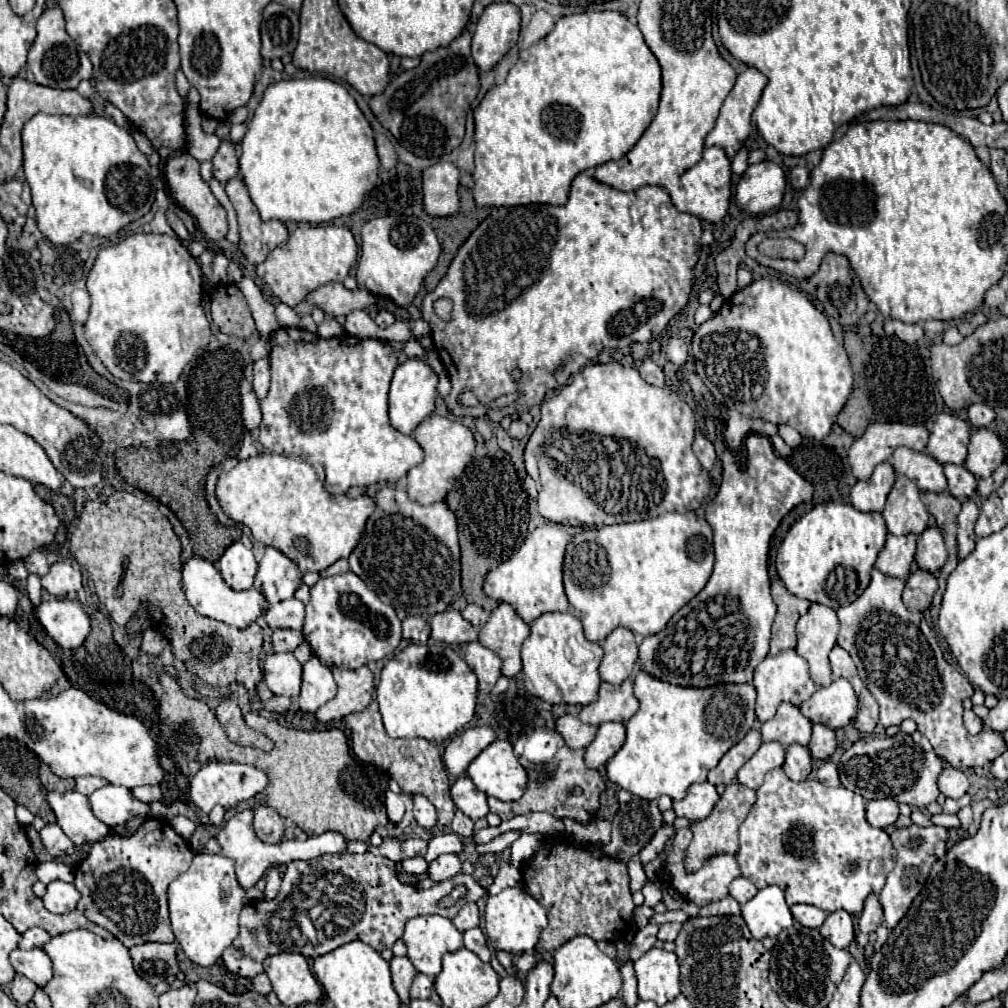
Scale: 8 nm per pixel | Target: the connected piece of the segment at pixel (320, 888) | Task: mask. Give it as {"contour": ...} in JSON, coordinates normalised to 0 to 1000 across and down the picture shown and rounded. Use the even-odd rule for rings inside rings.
{"contour":[[[362,845],[362,847],[322,847],[318,851],[305,853],[305,855],[295,853],[295,855],[285,857],[281,877],[279,877],[275,891],[255,893],[255,895],[245,897],[239,903],[239,909],[237,909],[239,927],[221,944],[221,956],[231,966],[237,966],[241,970],[251,970],[257,964],[261,964],[261,952],[265,948],[279,946],[279,944],[293,944],[293,946],[301,946],[303,950],[314,950],[314,948],[324,946],[324,944],[328,944],[344,935],[350,935],[350,933],[358,933],[358,935],[366,937],[368,940],[372,940],[374,944],[378,944],[382,940],[388,940],[392,937],[392,933],[398,931],[400,919],[406,911],[422,909],[422,907],[436,907],[441,911],[449,911],[461,895],[473,895],[479,887],[481,887],[481,883],[471,875],[471,871],[465,867],[459,867],[459,865],[451,867],[451,871],[445,871],[441,875],[434,875],[428,881],[404,879],[404,877],[396,875],[392,855],[388,855],[386,851],[380,851],[380,849],[372,849],[368,845]],[[453,877],[461,877],[465,881],[465,887],[447,901],[436,901],[436,893],[439,889],[443,889],[447,885],[447,881]]]}

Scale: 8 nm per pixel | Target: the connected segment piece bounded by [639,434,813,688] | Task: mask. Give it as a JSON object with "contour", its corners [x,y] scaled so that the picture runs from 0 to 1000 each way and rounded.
{"contour":[[[743,431],[737,438],[737,448],[731,450],[727,446],[719,446],[717,450],[717,478],[715,478],[715,484],[711,488],[711,492],[707,494],[707,498],[701,500],[699,504],[699,514],[701,518],[705,520],[707,524],[707,541],[709,558],[707,563],[707,569],[703,573],[703,577],[699,579],[699,583],[686,595],[682,597],[660,621],[660,625],[656,625],[654,629],[648,629],[648,631],[642,631],[636,635],[634,639],[634,657],[636,657],[636,663],[640,663],[642,669],[646,669],[648,673],[652,675],[658,675],[658,677],[664,677],[664,679],[670,679],[670,681],[691,681],[691,683],[699,683],[699,681],[709,681],[709,679],[723,679],[723,677],[729,677],[729,679],[737,679],[737,677],[745,677],[747,675],[747,665],[749,661],[763,649],[763,633],[765,633],[765,619],[767,619],[767,613],[769,613],[769,597],[763,589],[763,569],[761,569],[761,548],[763,548],[763,536],[765,536],[765,530],[769,528],[769,524],[773,522],[775,514],[787,506],[791,500],[795,498],[803,498],[807,492],[807,482],[795,474],[781,458],[779,454],[775,454],[769,446],[767,446],[767,440],[761,433],[757,431]]]}

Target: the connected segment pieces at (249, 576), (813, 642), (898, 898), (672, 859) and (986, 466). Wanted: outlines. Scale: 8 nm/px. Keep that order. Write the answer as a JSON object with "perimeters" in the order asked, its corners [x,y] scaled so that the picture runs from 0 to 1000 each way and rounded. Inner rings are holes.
{"perimeters":[[[[231,538],[217,554],[217,567],[231,585],[247,585],[255,567],[251,546],[241,542],[241,538]]],[[[805,599],[801,609],[791,617],[791,649],[801,655],[803,669],[809,681],[822,681],[826,677],[822,663],[822,647],[832,629],[832,615],[826,603]]],[[[904,817],[900,821],[888,821],[882,829],[884,829],[886,841],[890,843],[890,859],[880,867],[880,875],[878,875],[878,879],[876,879],[874,887],[872,887],[872,895],[874,895],[876,903],[878,903],[878,917],[880,917],[882,923],[886,923],[890,919],[890,915],[900,907],[906,891],[912,887],[912,883],[920,875],[922,865],[924,865],[924,859],[930,853],[928,851],[928,837],[930,837],[930,833],[939,831],[939,821]],[[904,829],[914,829],[916,831],[916,837],[908,845],[906,843],[904,845],[898,843],[898,833],[904,831]]],[[[674,821],[672,827],[670,827],[668,843],[664,845],[664,849],[662,849],[660,857],[658,857],[658,873],[662,873],[680,893],[689,895],[691,899],[701,899],[701,897],[705,897],[705,895],[711,895],[711,893],[719,891],[719,889],[723,887],[723,885],[721,885],[723,877],[725,877],[731,869],[735,869],[733,859],[731,859],[731,855],[729,855],[729,849],[725,849],[725,847],[707,849],[707,851],[703,851],[703,853],[699,855],[699,859],[697,859],[695,863],[684,867],[684,865],[680,865],[680,861],[678,861],[678,849],[680,849],[680,843],[682,843],[684,835],[686,835],[686,823],[684,823],[684,821]]],[[[969,425],[961,437],[961,450],[957,454],[957,464],[967,474],[981,474],[987,464],[999,454],[997,438],[989,433],[989,429],[981,425]]]]}

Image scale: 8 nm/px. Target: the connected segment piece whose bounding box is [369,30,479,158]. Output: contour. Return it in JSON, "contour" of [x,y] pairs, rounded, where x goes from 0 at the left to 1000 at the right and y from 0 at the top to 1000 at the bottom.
{"contour":[[[459,30],[445,46],[422,52],[414,67],[394,73],[380,93],[366,99],[366,107],[402,149],[418,157],[438,157],[457,143],[461,113],[473,91],[475,69],[467,58],[467,34]]]}

